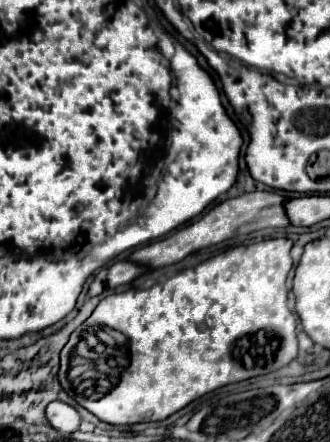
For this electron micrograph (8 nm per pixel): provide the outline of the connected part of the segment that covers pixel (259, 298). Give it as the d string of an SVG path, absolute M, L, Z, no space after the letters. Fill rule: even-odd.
M288 238L230 248L194 268L178 272L164 284L106 296L92 316L72 332L60 352L58 380L62 388L102 422L124 426L166 420L216 388L290 364L298 356L296 318L286 306L286 278L292 270L290 248L292 240Z

